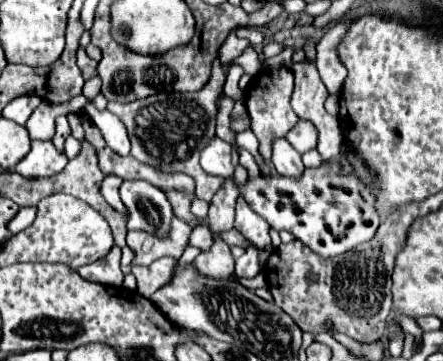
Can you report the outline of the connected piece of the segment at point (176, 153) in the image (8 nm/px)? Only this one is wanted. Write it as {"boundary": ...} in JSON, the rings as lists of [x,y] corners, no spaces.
{"boundary":[[[217,55],[217,59],[213,61],[211,67],[211,79],[209,83],[195,93],[161,93],[161,95],[151,95],[133,103],[109,103],[107,109],[113,111],[113,115],[117,115],[121,119],[121,123],[127,129],[127,135],[131,139],[131,155],[137,157],[141,163],[157,169],[157,171],[165,171],[165,173],[187,173],[195,179],[195,195],[203,201],[211,201],[213,195],[217,193],[217,189],[224,183],[224,179],[218,176],[209,175],[205,171],[201,171],[199,165],[199,155],[205,147],[205,143],[209,143],[209,139],[215,137],[215,125],[217,125],[217,111],[219,111],[219,97],[223,93],[223,85],[227,79],[227,69],[221,65],[221,59]]]}

